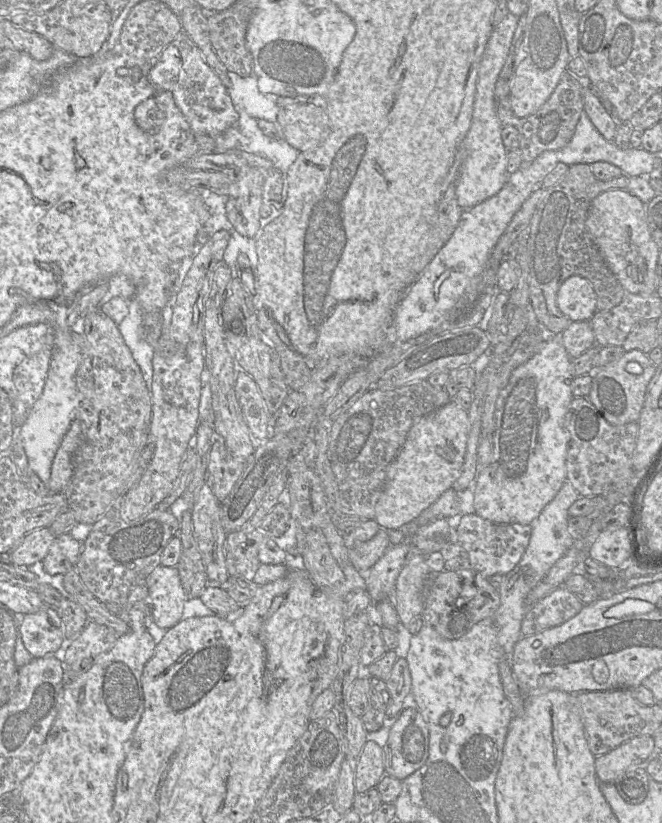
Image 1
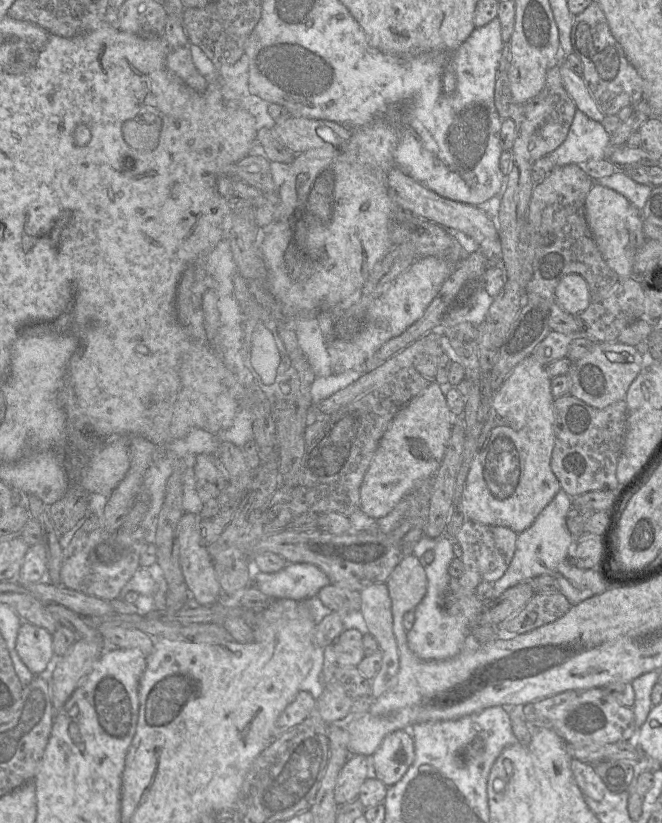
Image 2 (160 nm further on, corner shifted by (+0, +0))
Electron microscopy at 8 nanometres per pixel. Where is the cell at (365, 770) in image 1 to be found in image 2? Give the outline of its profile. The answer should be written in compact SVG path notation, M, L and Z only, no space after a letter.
M351 755L342 767L334 790L338 805L357 799L362 784L367 779L367 759L365 755Z

